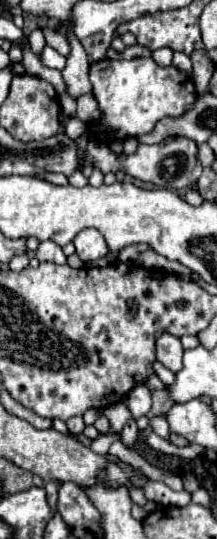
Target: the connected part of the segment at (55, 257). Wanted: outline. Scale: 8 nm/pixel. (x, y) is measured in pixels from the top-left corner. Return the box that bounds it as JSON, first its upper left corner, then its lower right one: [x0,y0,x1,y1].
[36,241,67,265]

